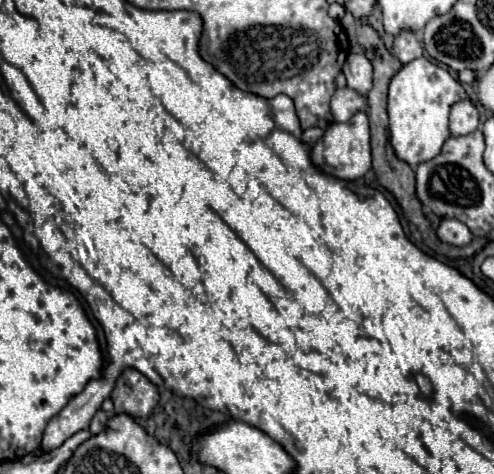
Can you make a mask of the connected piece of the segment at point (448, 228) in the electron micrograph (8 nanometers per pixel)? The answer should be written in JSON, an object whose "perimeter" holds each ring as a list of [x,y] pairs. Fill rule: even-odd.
{"perimeter":[[[442,220],[436,234],[442,242],[452,246],[466,246],[472,240],[472,232],[460,220]]]}

